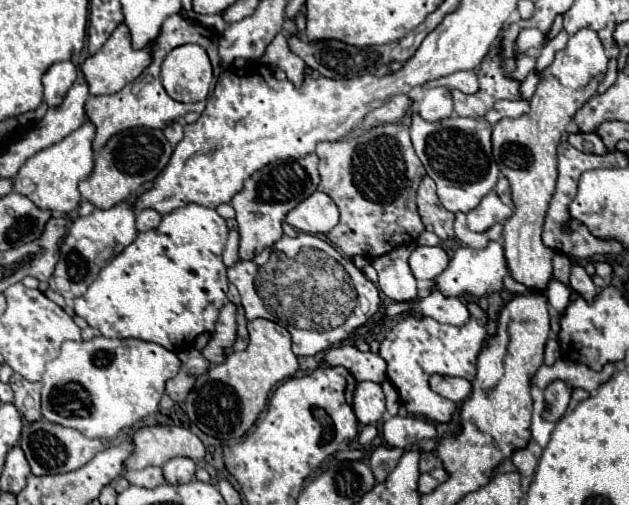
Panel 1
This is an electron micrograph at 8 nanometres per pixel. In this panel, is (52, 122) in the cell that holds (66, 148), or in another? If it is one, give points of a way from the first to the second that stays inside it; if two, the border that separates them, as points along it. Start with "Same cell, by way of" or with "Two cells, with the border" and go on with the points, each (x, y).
Two cells, with the border (18, 173), (27, 159), (36, 155), (39, 151), (58, 143), (61, 139), (75, 131), (75, 129), (79, 129), (88, 120)

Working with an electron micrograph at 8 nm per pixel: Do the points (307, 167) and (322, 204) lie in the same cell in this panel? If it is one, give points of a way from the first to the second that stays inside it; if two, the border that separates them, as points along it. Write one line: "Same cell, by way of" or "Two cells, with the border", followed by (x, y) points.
Two cells, with the border (284, 222), (287, 213), (291, 209), (294, 209), (302, 200), (307, 199), (307, 197), (310, 197), (318, 190)

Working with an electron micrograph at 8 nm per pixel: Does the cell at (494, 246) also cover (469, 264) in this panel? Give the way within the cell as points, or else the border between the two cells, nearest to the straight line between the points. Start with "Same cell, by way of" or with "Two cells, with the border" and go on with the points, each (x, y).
Same cell, by way of (484, 257)

